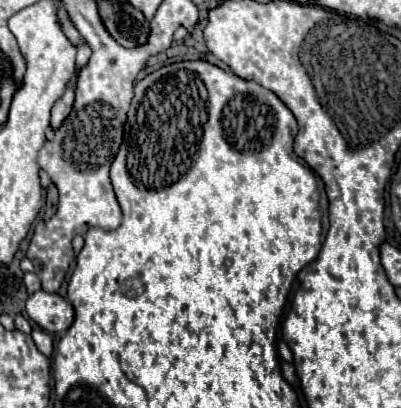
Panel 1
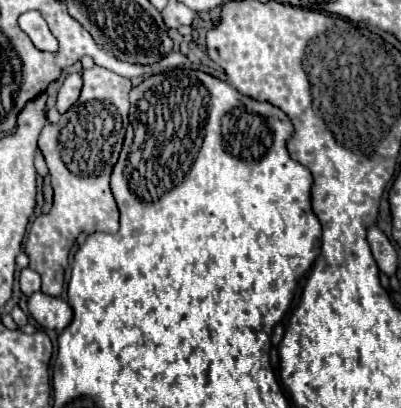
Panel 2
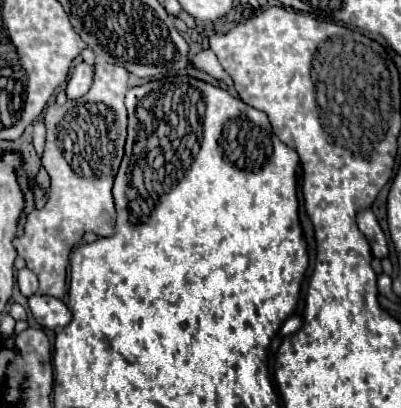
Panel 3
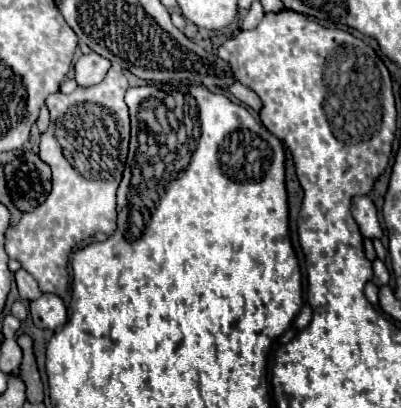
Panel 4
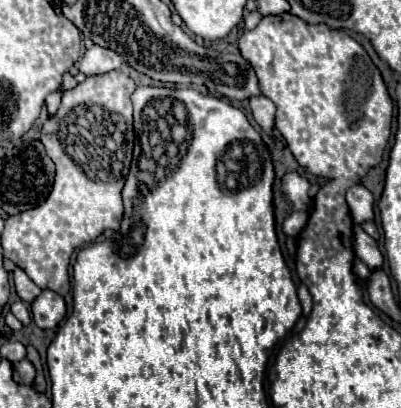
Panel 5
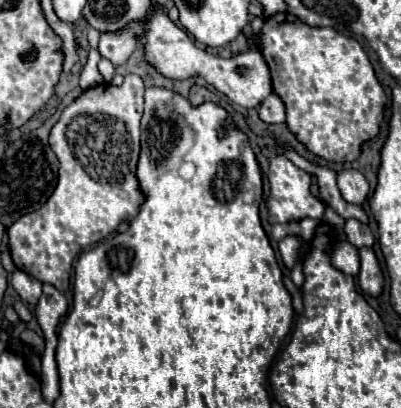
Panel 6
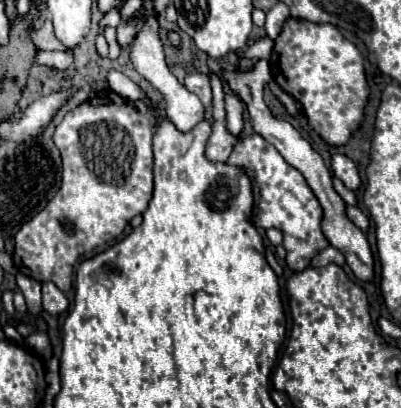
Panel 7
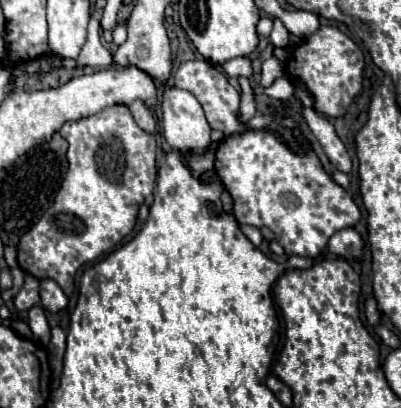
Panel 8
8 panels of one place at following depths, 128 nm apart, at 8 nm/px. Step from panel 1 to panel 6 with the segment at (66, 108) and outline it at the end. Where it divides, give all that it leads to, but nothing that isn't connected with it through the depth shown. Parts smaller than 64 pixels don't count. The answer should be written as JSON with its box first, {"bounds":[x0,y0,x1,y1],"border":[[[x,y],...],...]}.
{"bounds":[98,18,148,66],"border":[[[148,18],[132,20],[118,32],[104,32],[100,36],[100,44],[98,44],[102,58],[108,58],[114,66],[124,64],[130,58],[130,54],[136,50],[138,40],[144,36],[146,20]]]}

